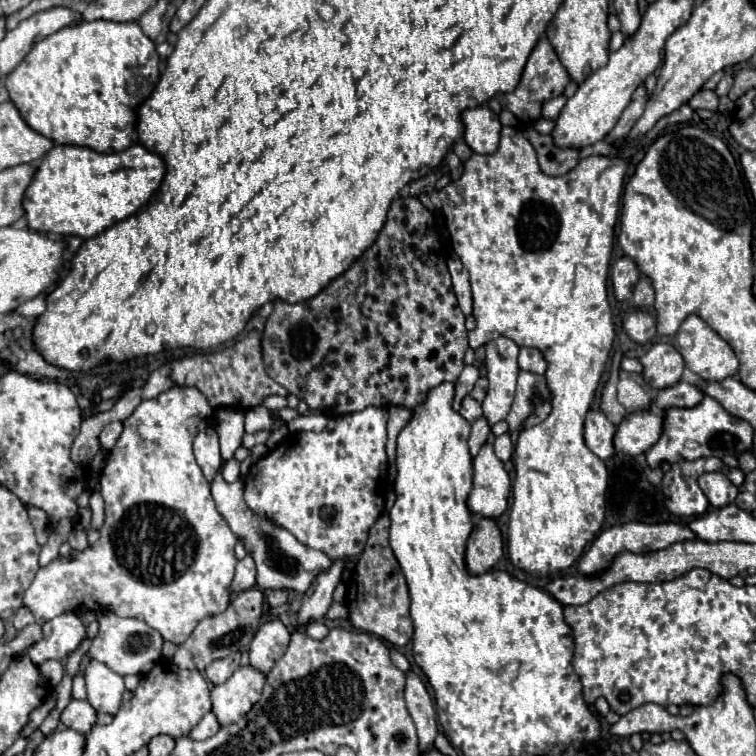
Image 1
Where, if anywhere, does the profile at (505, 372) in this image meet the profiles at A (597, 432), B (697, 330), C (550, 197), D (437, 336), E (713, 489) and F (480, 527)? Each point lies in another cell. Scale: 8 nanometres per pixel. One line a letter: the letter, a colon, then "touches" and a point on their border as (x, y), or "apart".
A: apart
B: apart
C: touches (506, 337)
D: apart
E: apart
F: apart

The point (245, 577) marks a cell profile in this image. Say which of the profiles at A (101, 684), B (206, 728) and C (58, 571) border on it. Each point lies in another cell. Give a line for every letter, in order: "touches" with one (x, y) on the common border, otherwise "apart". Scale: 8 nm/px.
A: apart
B: apart
C: touches (232, 578)

